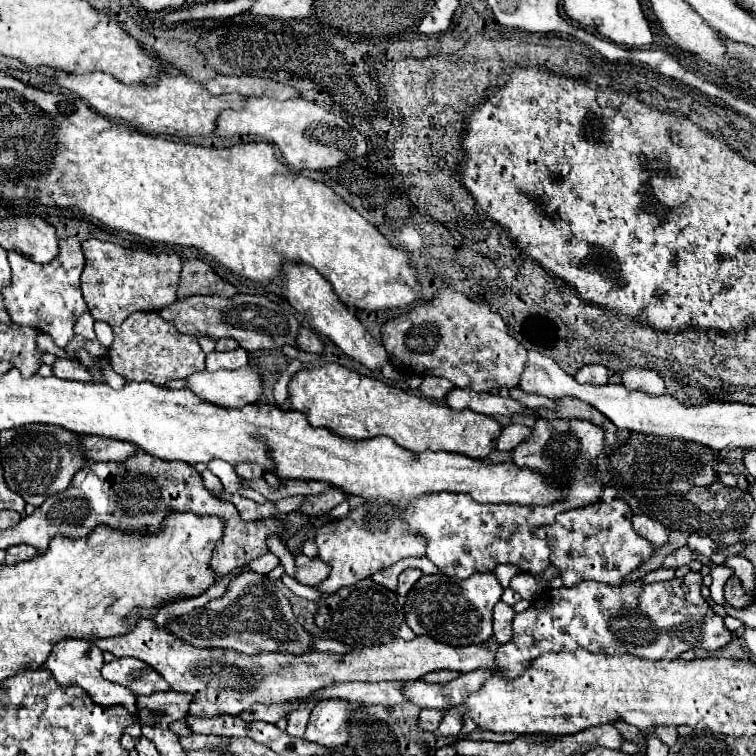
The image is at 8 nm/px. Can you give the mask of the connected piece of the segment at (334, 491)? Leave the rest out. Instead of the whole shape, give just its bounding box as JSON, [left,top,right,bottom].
[299,488,347,516]

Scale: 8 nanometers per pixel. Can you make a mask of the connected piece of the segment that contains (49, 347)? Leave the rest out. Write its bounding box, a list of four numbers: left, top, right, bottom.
[36,332,73,358]

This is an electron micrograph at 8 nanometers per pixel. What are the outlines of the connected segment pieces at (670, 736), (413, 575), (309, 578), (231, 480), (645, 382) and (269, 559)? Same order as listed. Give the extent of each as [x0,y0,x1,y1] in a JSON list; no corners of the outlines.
[[651,726,677,746],[397,568,423,596],[295,556,329,586],[207,460,263,502],[621,368,665,396],[249,552,281,574]]

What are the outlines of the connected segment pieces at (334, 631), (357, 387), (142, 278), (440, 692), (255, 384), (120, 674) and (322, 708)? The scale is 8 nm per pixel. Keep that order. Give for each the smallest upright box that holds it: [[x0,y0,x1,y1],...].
[[315,578,405,648],[289,362,499,458],[81,240,181,326],[401,670,491,710],[187,368,261,408],[101,658,169,696],[305,700,355,748]]

